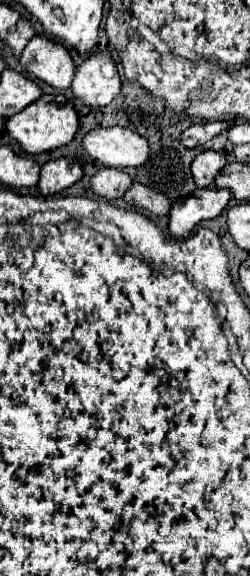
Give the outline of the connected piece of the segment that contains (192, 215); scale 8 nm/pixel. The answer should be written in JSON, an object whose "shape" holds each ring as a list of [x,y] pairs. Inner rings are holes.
{"shape":[[[196,189],[196,197],[174,201],[170,207],[168,231],[174,239],[188,237],[200,221],[214,219],[230,201],[228,189]]]}

